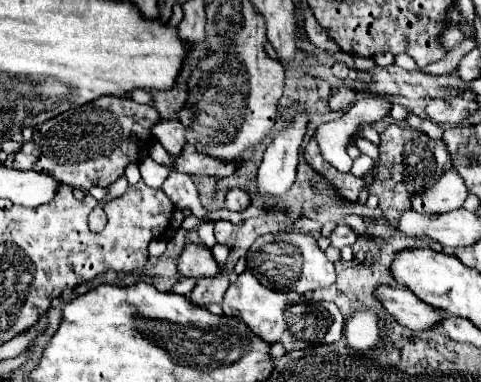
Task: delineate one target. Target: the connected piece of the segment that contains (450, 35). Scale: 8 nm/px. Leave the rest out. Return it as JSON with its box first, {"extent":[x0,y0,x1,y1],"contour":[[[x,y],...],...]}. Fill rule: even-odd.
{"extent":[441,26,463,50],"contour":[[[451,26],[449,30],[445,30],[443,36],[441,36],[441,42],[445,44],[447,50],[451,50],[451,48],[453,48],[457,42],[461,42],[461,40],[463,40],[463,34],[461,34],[455,26]]]}

